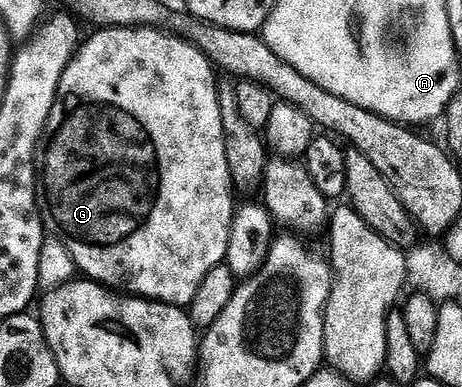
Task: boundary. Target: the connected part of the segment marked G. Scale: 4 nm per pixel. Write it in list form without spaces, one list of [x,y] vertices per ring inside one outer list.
[[[104,27],[96,32],[89,41],[87,38],[81,44],[70,64],[63,66],[59,74],[60,86],[56,92],[56,102],[48,122],[44,124],[36,170],[36,206],[40,208],[40,221],[44,224],[45,234],[56,237],[62,247],[66,247],[77,270],[87,280],[97,281],[105,289],[119,291],[124,295],[187,307],[192,304],[194,295],[198,295],[202,279],[206,279],[214,267],[225,264],[234,216],[234,186],[226,159],[222,111],[218,107],[218,73],[197,45],[160,27]]]

